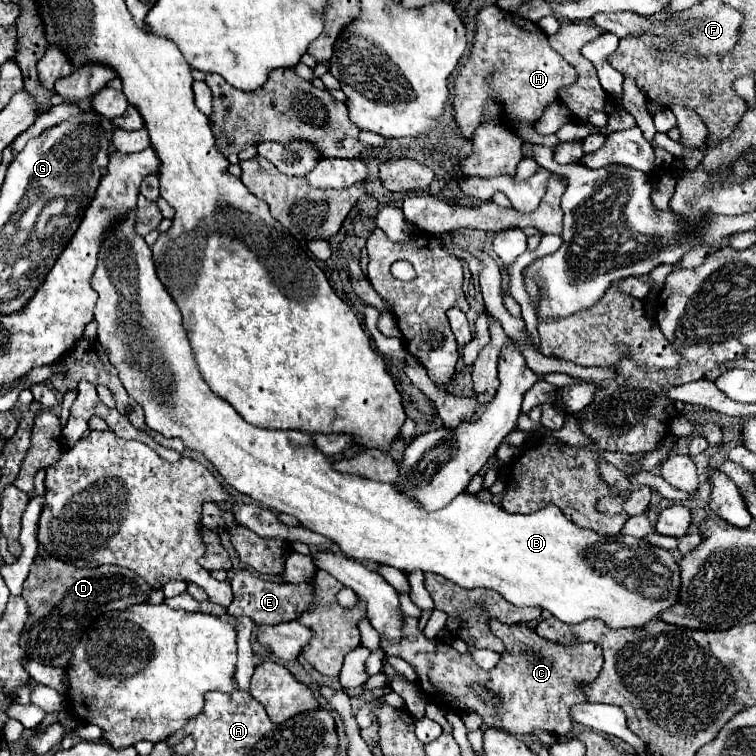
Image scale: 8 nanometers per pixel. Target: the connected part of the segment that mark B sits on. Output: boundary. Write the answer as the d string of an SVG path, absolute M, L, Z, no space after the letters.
M137 208L129 210L125 218L117 220L101 238L101 250L99 250L99 258L97 258L97 268L95 268L95 274L91 278L91 286L93 290L99 294L99 300L95 304L95 322L97 322L97 340L99 344L103 346L109 362L117 368L119 372L119 378L127 390L127 394L137 400L141 404L141 408L145 410L145 424L167 436L167 438L181 438L185 442L187 448L191 450L197 450L201 454L205 454L211 464L217 468L217 472L225 478L227 484L231 484L237 492L243 492L247 496L251 496L253 500L257 502L263 502L265 506L273 508L275 512L281 512L281 514L291 514L295 516L305 528L317 532L317 534L323 534L327 538L331 538L339 548L341 552L347 556L347 558L353 558L353 560L373 560L377 564L385 564L385 566L393 566L401 572L413 572L413 570L421 570L421 572L435 572L435 574L441 574L443 578L459 584L461 588L491 588L491 590L497 590L503 598L507 598L511 604L515 606L541 606L545 610L549 610L555 618L559 618L561 622L567 622L567 624L579 624L583 620L589 620L589 618L601 618L607 626L611 628L637 628L637 626L643 626L645 622L653 620L659 616L659 612L667 610L669 606L673 606L677 602L677 596L679 596L679 566L677 562L673 560L673 556L663 550L663 548L657 548L657 546L651 546L649 542L643 542L639 538L633 538L629 536L629 544L627 544L627 536L623 534L617 534L617 536L611 536L611 538L605 538L601 534L597 534L595 530L589 530L589 528L581 528L581 526L575 526L567 516L563 516L563 512L555 506L555 504L547 504L543 506L541 510L537 512L531 512L531 514L509 514L505 512L501 506L495 506L491 502L483 502L479 496L475 494L467 494L467 492L461 492L459 496L455 496L451 500L451 504L447 508L441 508L441 510L435 510L435 512L427 512L423 510L423 506L419 506L419 502L415 502L415 498L399 492L395 486L391 484L385 484L385 482L377 482L377 480L369 480L369 478L363 478L363 476L353 476L353 474L343 474L339 470L333 468L333 460L323 454L319 448L315 448L315 442L313 442L313 434L311 432L303 432L303 430L271 430L271 428L257 428L249 422L243 420L243 416L229 404L225 402L223 398L219 398L217 394L211 392L211 388L205 384L205 380L201 378L197 366L195 366L195 360L193 360L193 352L191 352L191 346L189 346L189 340L187 340L187 334L185 334L185 328L181 324L181 310L175 306L175 300L171 298L171 294L165 290L165 286L159 282L159 276L157 276L157 270L155 270L155 264L153 264L153 256L151 256L151 248L147 246L145 238L141 234L135 232L135 222L137 222Z

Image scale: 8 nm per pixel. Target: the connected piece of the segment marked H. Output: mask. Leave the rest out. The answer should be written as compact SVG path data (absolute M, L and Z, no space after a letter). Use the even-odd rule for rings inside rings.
M487 6L479 12L477 16L477 34L475 34L475 46L473 52L467 60L467 64L463 66L461 74L455 80L455 98L453 98L453 106L455 106L455 120L459 122L459 128L463 132L465 138L471 138L475 128L481 124L481 114L483 114L483 106L487 102L487 98L493 98L499 102L501 106L501 124L509 130L513 130L511 122L513 120L523 120L529 124L535 124L539 120L539 116L543 114L543 110L557 100L557 92L565 86L571 86L577 82L577 70L573 70L573 66L563 60L551 46L547 40L547 34L537 26L531 24L523 18L517 18L511 12L505 12L497 6ZM493 72L493 78L487 80L487 74Z

